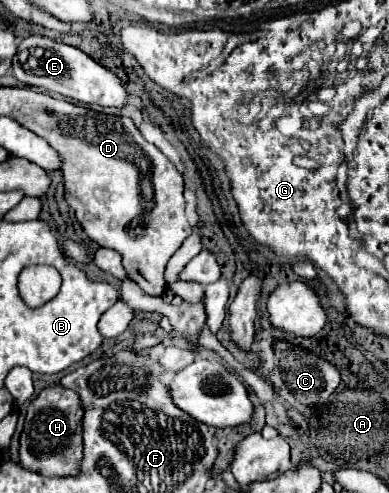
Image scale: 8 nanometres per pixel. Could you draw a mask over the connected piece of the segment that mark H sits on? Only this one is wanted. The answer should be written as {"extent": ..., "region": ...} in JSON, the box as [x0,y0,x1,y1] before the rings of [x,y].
{"extent":[20,386,82,476],"region":[[[62,386],[44,388],[28,406],[24,432],[20,436],[20,464],[44,476],[72,476],[82,460],[82,404],[74,390]]]}

